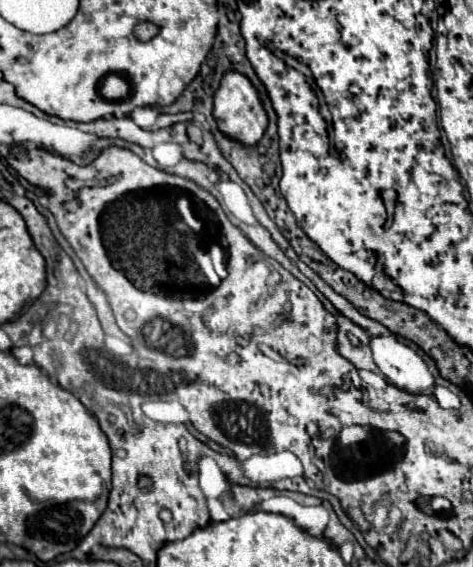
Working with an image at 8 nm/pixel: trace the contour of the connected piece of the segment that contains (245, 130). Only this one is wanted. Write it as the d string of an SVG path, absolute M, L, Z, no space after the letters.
M229 71L227 75L223 75L219 91L215 91L215 99L213 99L213 117L217 121L217 127L223 135L227 135L229 139L243 143L243 145L255 145L265 129L267 129L267 115L263 111L259 93L253 89L251 81L235 71Z

